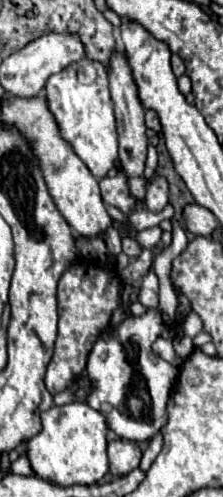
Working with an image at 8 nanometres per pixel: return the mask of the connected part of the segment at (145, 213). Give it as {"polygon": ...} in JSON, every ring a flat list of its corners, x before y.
{"polygon":[[169,203,162,211,154,213,146,208,134,209,129,215,131,224,137,228,137,231,142,231,154,226,158,226,161,221,171,219,174,215,174,208]]}

